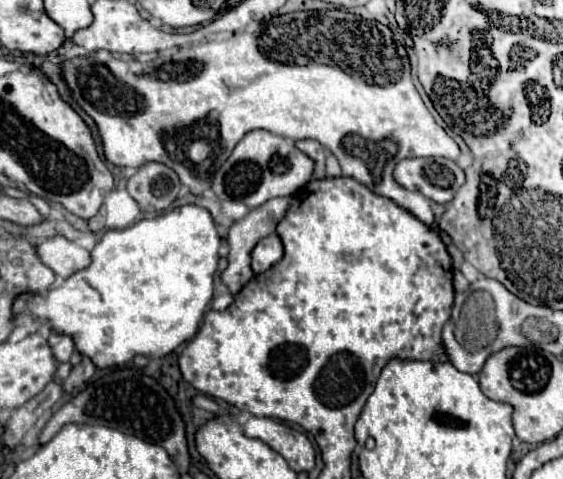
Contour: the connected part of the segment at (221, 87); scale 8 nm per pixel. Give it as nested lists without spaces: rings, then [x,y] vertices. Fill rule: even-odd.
[[[235,33],[231,39],[227,41],[209,41],[209,43],[201,43],[195,47],[183,47],[183,49],[173,49],[171,55],[167,55],[165,59],[157,57],[153,61],[121,61],[115,57],[107,57],[107,59],[97,59],[97,55],[89,55],[89,57],[73,57],[73,59],[65,59],[61,63],[61,77],[65,81],[65,85],[71,89],[73,99],[79,103],[79,107],[95,121],[97,129],[99,129],[99,137],[103,141],[103,155],[109,163],[117,165],[117,167],[141,167],[147,161],[157,161],[157,163],[165,163],[169,165],[181,179],[183,185],[187,185],[195,195],[199,195],[201,191],[211,187],[211,177],[215,175],[215,171],[225,163],[225,159],[231,155],[231,151],[235,149],[235,145],[241,141],[241,137],[253,129],[265,129],[271,131],[279,137],[287,137],[293,141],[301,141],[301,139],[313,139],[319,141],[325,149],[329,149],[341,169],[343,169],[343,177],[353,177],[359,183],[363,183],[367,189],[371,189],[377,195],[383,195],[391,201],[395,201],[399,207],[407,209],[409,213],[413,213],[421,223],[431,225],[433,223],[433,213],[429,207],[429,199],[423,197],[417,191],[407,191],[405,187],[397,185],[397,181],[393,179],[393,169],[401,159],[409,159],[409,157],[447,157],[447,159],[457,159],[459,157],[459,147],[457,143],[443,131],[443,127],[439,127],[433,119],[433,115],[427,111],[425,103],[421,101],[417,89],[413,81],[411,81],[409,71],[405,67],[403,79],[387,85],[387,87],[379,87],[379,85],[369,85],[365,81],[357,81],[355,77],[349,77],[349,73],[341,71],[339,67],[329,67],[329,65],[319,65],[319,63],[309,63],[309,65],[283,65],[283,63],[273,63],[269,59],[265,59],[257,47],[257,35],[251,33]]]

